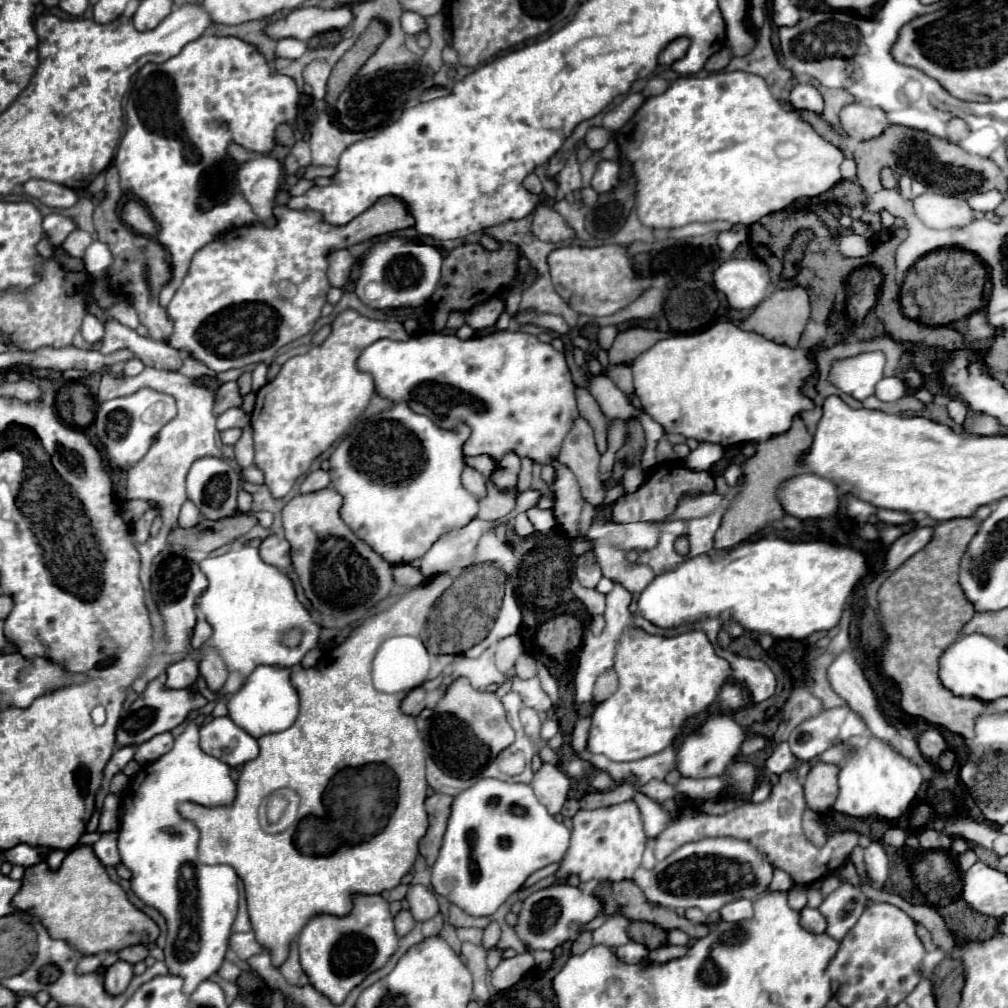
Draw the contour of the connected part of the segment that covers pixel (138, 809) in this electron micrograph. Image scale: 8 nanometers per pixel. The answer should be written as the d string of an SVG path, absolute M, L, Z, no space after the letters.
M188 721L186 731L176 737L172 751L148 763L140 769L140 773L132 779L132 787L124 793L124 819L118 833L118 851L122 863L132 871L132 891L146 903L158 909L168 925L166 937L166 965L172 975L184 979L184 991L192 993L202 981L214 975L222 963L228 949L228 937L232 931L232 923L238 911L238 875L230 865L204 865L196 859L196 843L182 843L182 827L190 829L178 811L176 803L194 801L206 807L230 807L236 799L236 783L230 779L230 767L206 753L198 747L198 725Z

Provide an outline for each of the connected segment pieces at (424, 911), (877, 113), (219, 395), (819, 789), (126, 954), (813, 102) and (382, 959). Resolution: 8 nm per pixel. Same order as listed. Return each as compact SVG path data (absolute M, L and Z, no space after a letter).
M412 885L408 889L406 899L410 903L410 911L416 921L428 921L434 915L438 915L438 911L440 911L434 893L430 889L426 889L424 885Z
M860 103L846 105L840 113L840 121L842 121L842 129L846 131L846 135L858 141L880 137L882 129L886 129L886 125L892 125L882 109L866 107Z
M236 381L224 383L218 391L216 391L216 403L214 403L214 413L220 415L230 407L240 407L242 405L242 395L238 389Z
M816 763L804 781L804 797L812 811L826 813L838 797L838 765Z
M134 945L134 947L122 949L118 955L120 955L120 959L124 959L128 963L138 963L138 961L144 961L150 955L150 951L144 945Z
M798 83L790 93L790 103L796 111L822 113L822 95L810 83Z
M356 895L352 899L352 911L344 917L314 915L298 935L300 963L310 983L330 997L336 1005L360 985L372 971L386 965L398 947L398 935L388 911L388 901L380 895Z

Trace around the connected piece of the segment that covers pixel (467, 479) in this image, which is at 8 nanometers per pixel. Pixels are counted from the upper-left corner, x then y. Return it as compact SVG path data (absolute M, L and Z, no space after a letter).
M472 467L464 469L464 473L462 473L462 485L476 499L484 499L486 497L486 479L476 469L472 469Z

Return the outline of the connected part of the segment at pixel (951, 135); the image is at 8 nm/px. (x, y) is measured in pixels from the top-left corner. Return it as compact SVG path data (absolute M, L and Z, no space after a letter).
M958 117L950 119L948 127L946 127L946 133L948 133L948 139L958 143L958 141L962 141L968 135L968 125L962 119L958 119Z

